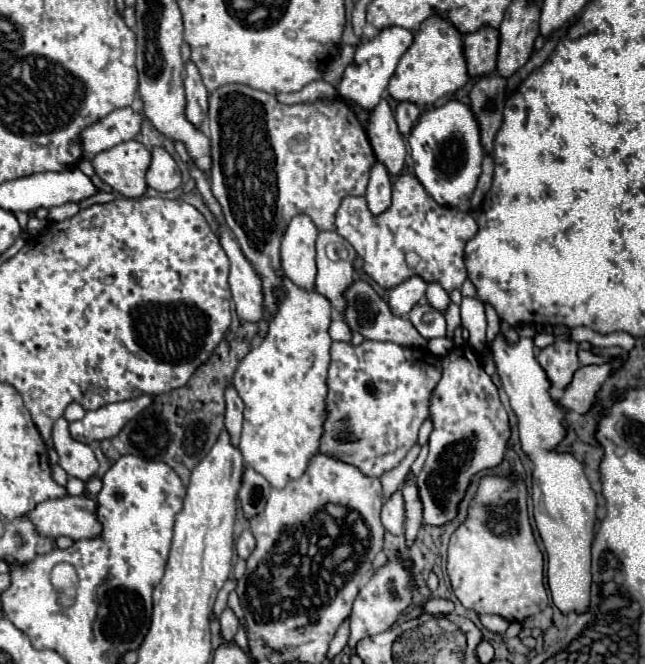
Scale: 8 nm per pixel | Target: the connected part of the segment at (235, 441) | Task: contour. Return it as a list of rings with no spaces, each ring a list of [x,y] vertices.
[[[233,387],[225,391],[225,401],[227,401],[227,411],[225,411],[225,429],[231,437],[231,445],[239,445],[239,433],[241,433],[241,421],[243,421],[243,401],[237,395]]]

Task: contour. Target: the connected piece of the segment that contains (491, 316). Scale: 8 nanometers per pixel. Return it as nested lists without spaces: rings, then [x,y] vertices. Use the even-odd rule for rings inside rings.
[[[485,303],[485,313],[487,313],[487,341],[493,341],[495,335],[499,333],[499,317],[493,309],[493,305]]]

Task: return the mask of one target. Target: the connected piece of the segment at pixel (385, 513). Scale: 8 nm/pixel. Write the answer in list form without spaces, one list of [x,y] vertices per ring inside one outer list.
[[[399,491],[383,503],[381,511],[381,523],[385,531],[391,535],[403,535],[405,529],[405,508],[403,497],[399,497]]]

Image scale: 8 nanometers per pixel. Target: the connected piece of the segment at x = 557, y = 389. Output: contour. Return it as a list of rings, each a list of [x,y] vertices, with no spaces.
[[[555,341],[553,345],[545,347],[539,357],[537,357],[539,365],[543,367],[543,371],[547,373],[547,379],[551,383],[551,397],[561,397],[563,395],[563,385],[567,385],[567,381],[571,381],[571,373],[575,373],[575,369],[579,369],[579,361],[577,361],[577,343],[573,341]]]

